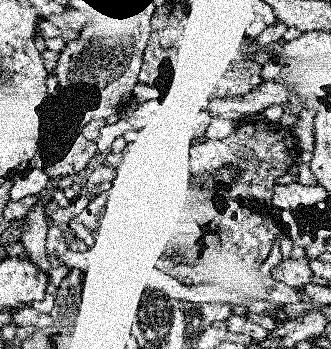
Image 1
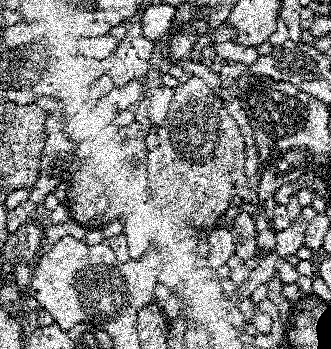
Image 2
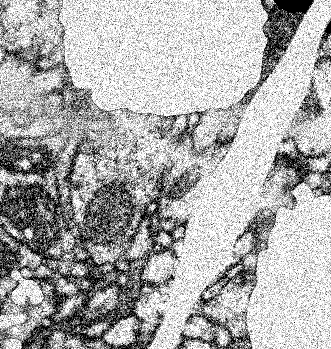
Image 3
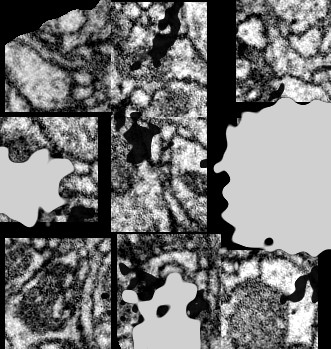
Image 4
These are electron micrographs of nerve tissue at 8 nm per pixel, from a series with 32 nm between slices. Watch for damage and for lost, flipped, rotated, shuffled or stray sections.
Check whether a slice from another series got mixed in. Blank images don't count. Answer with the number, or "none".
none

